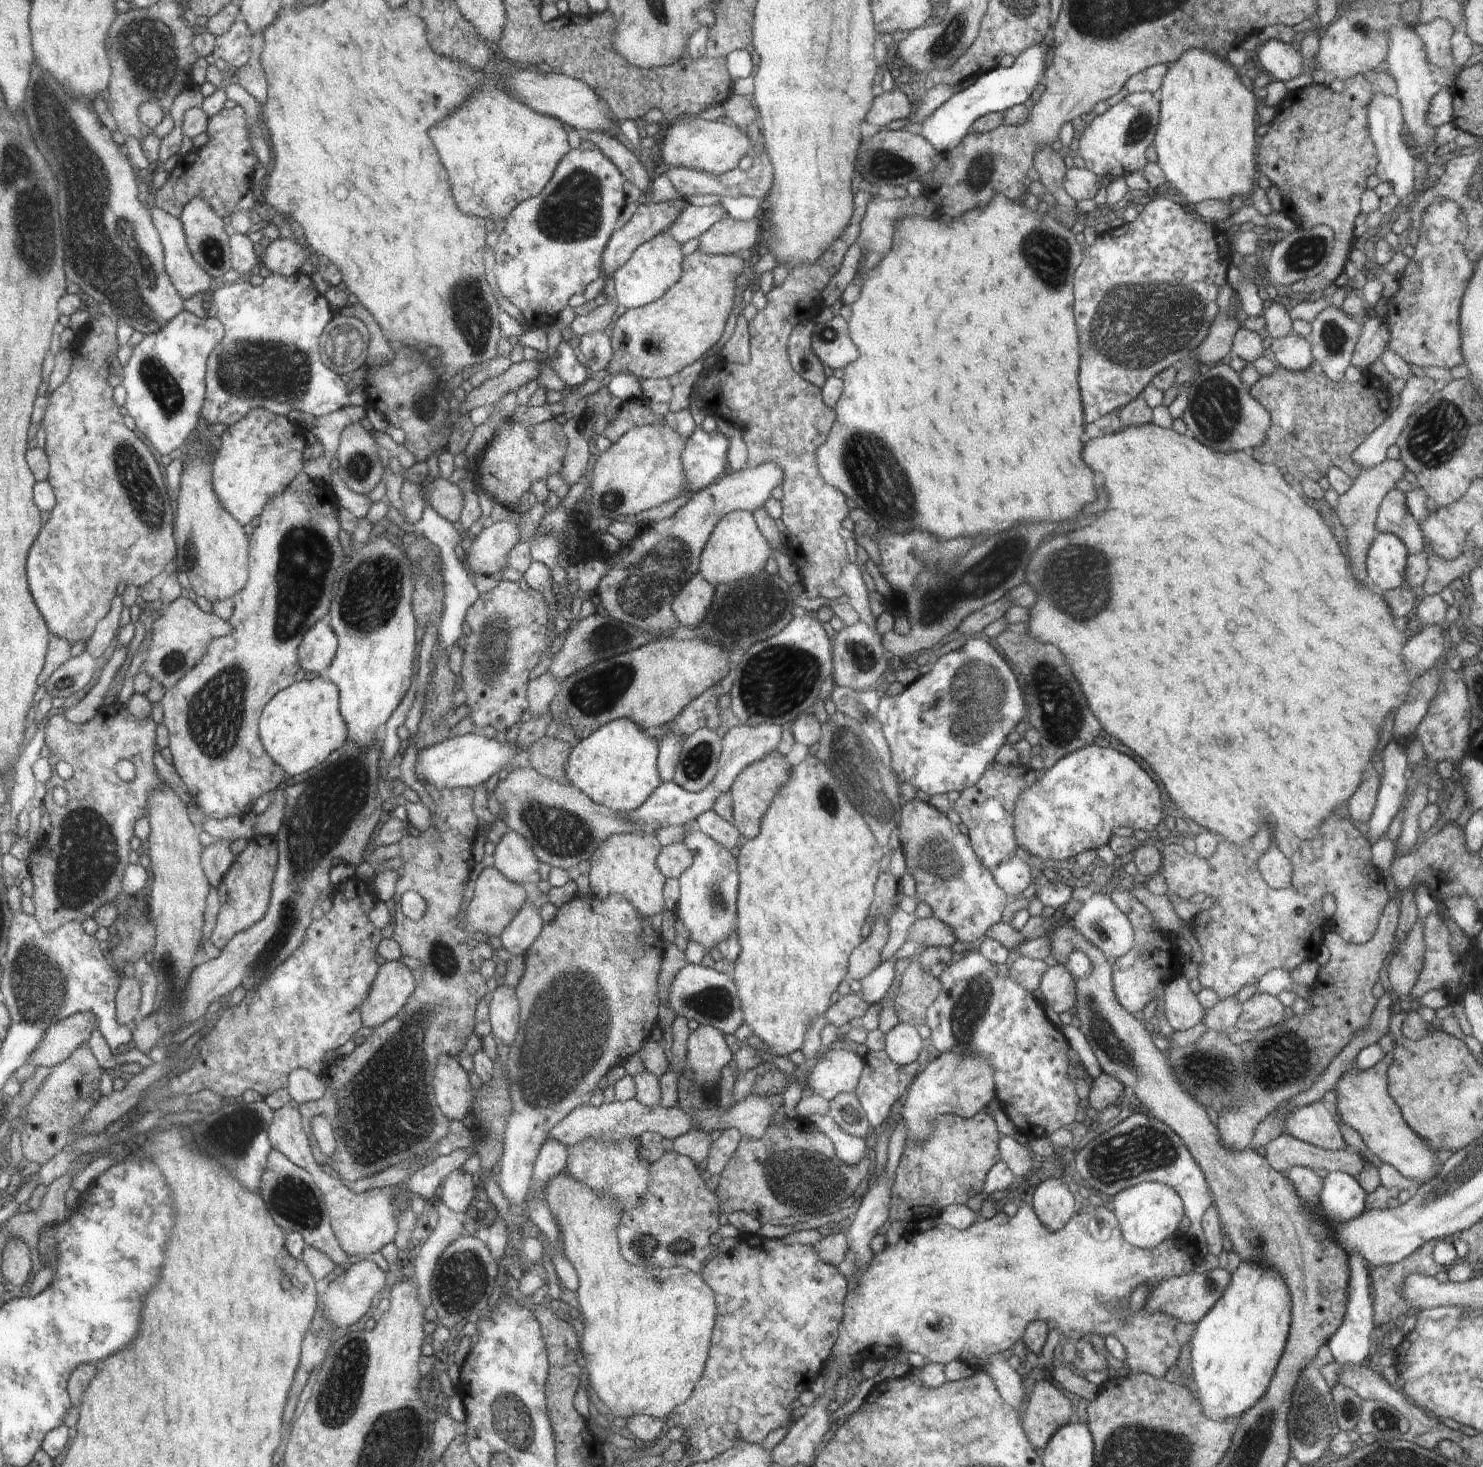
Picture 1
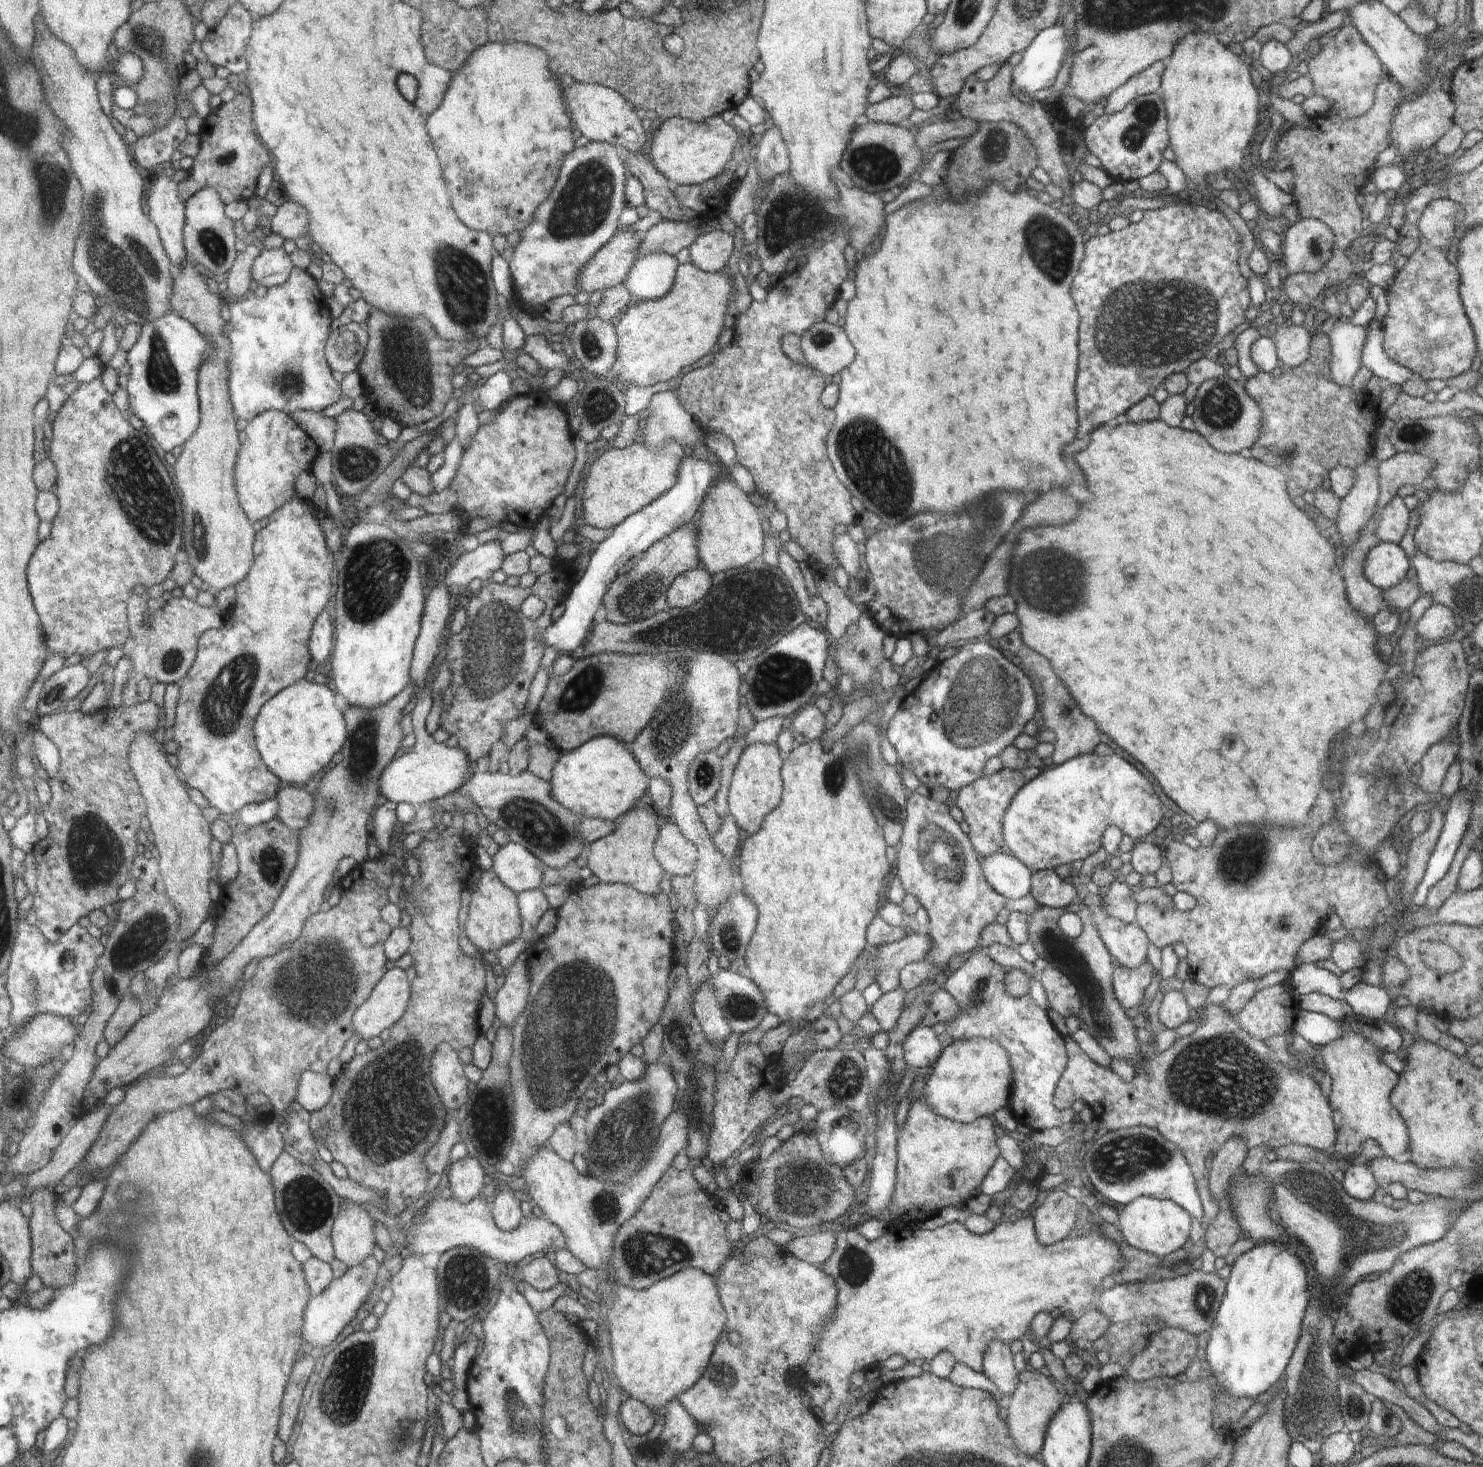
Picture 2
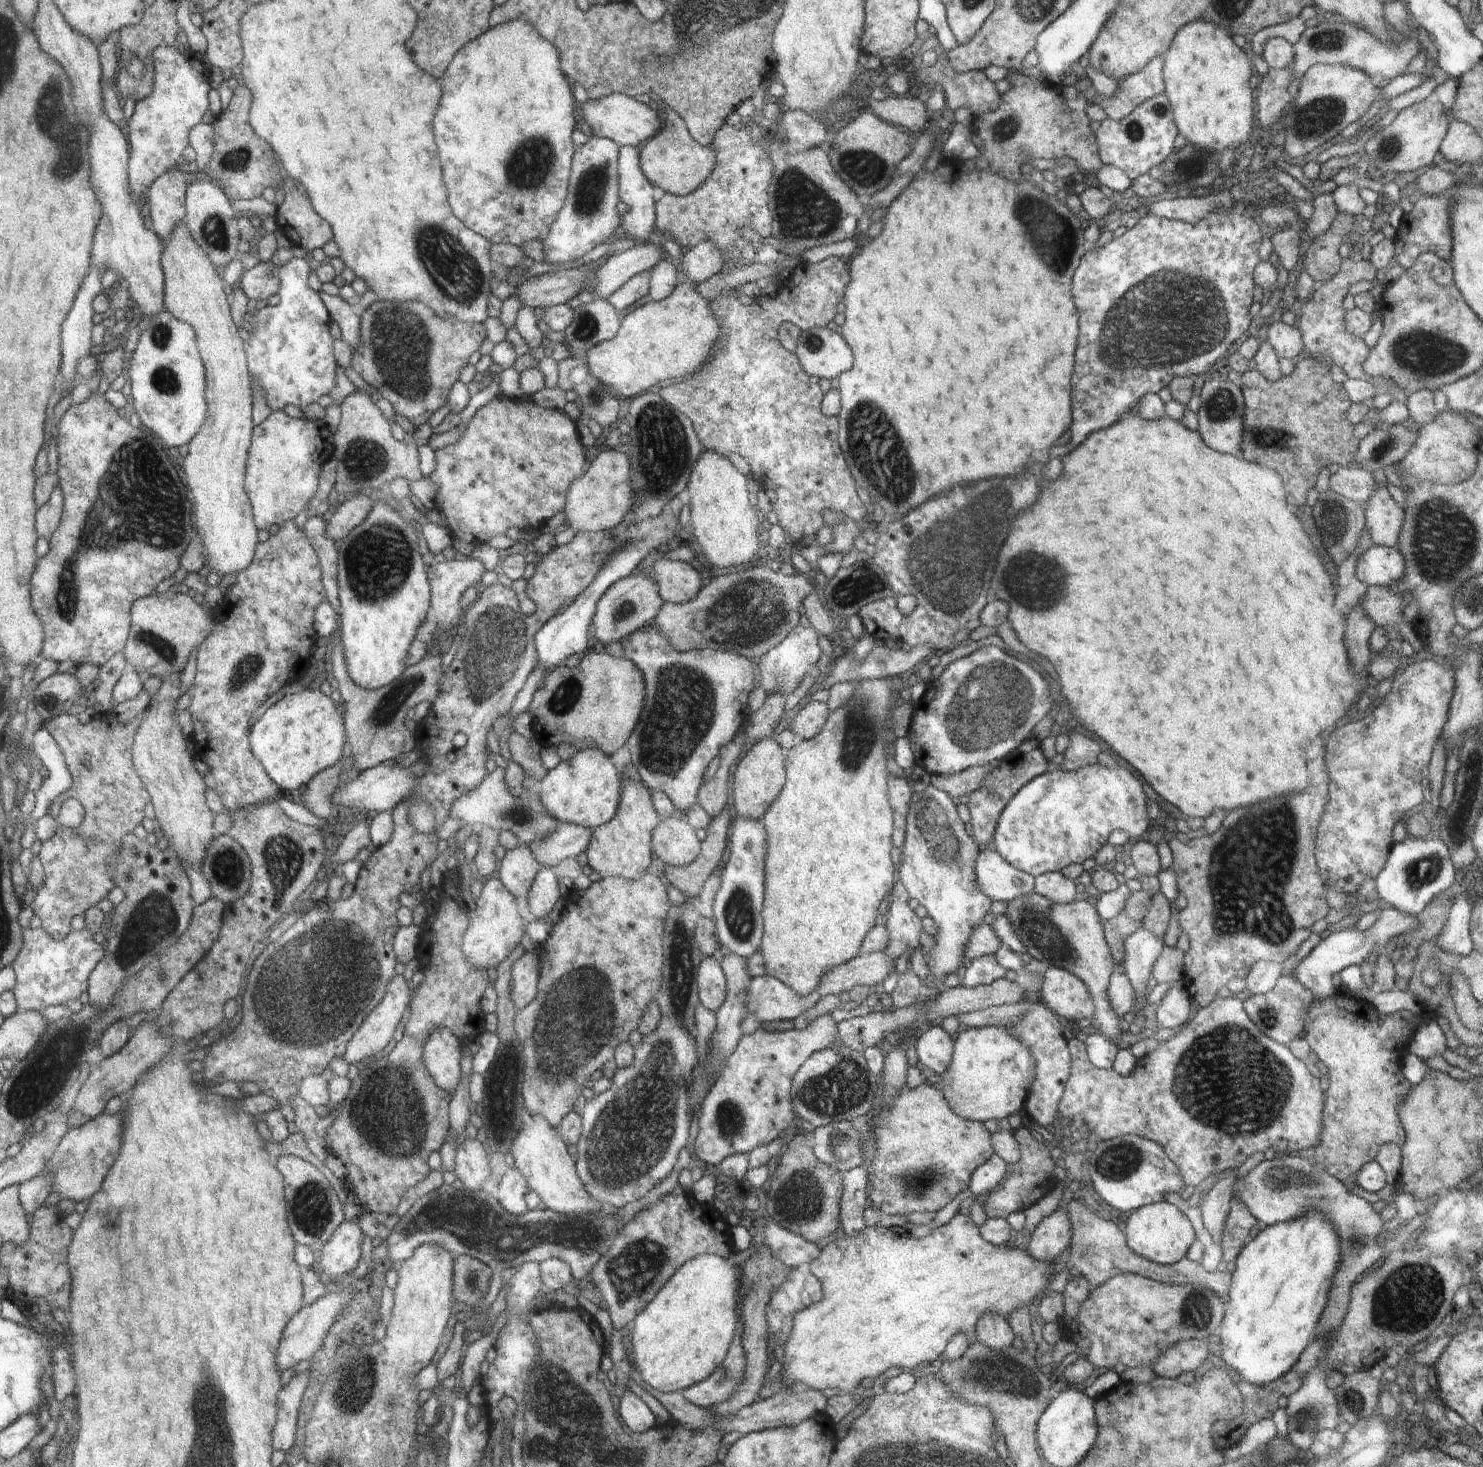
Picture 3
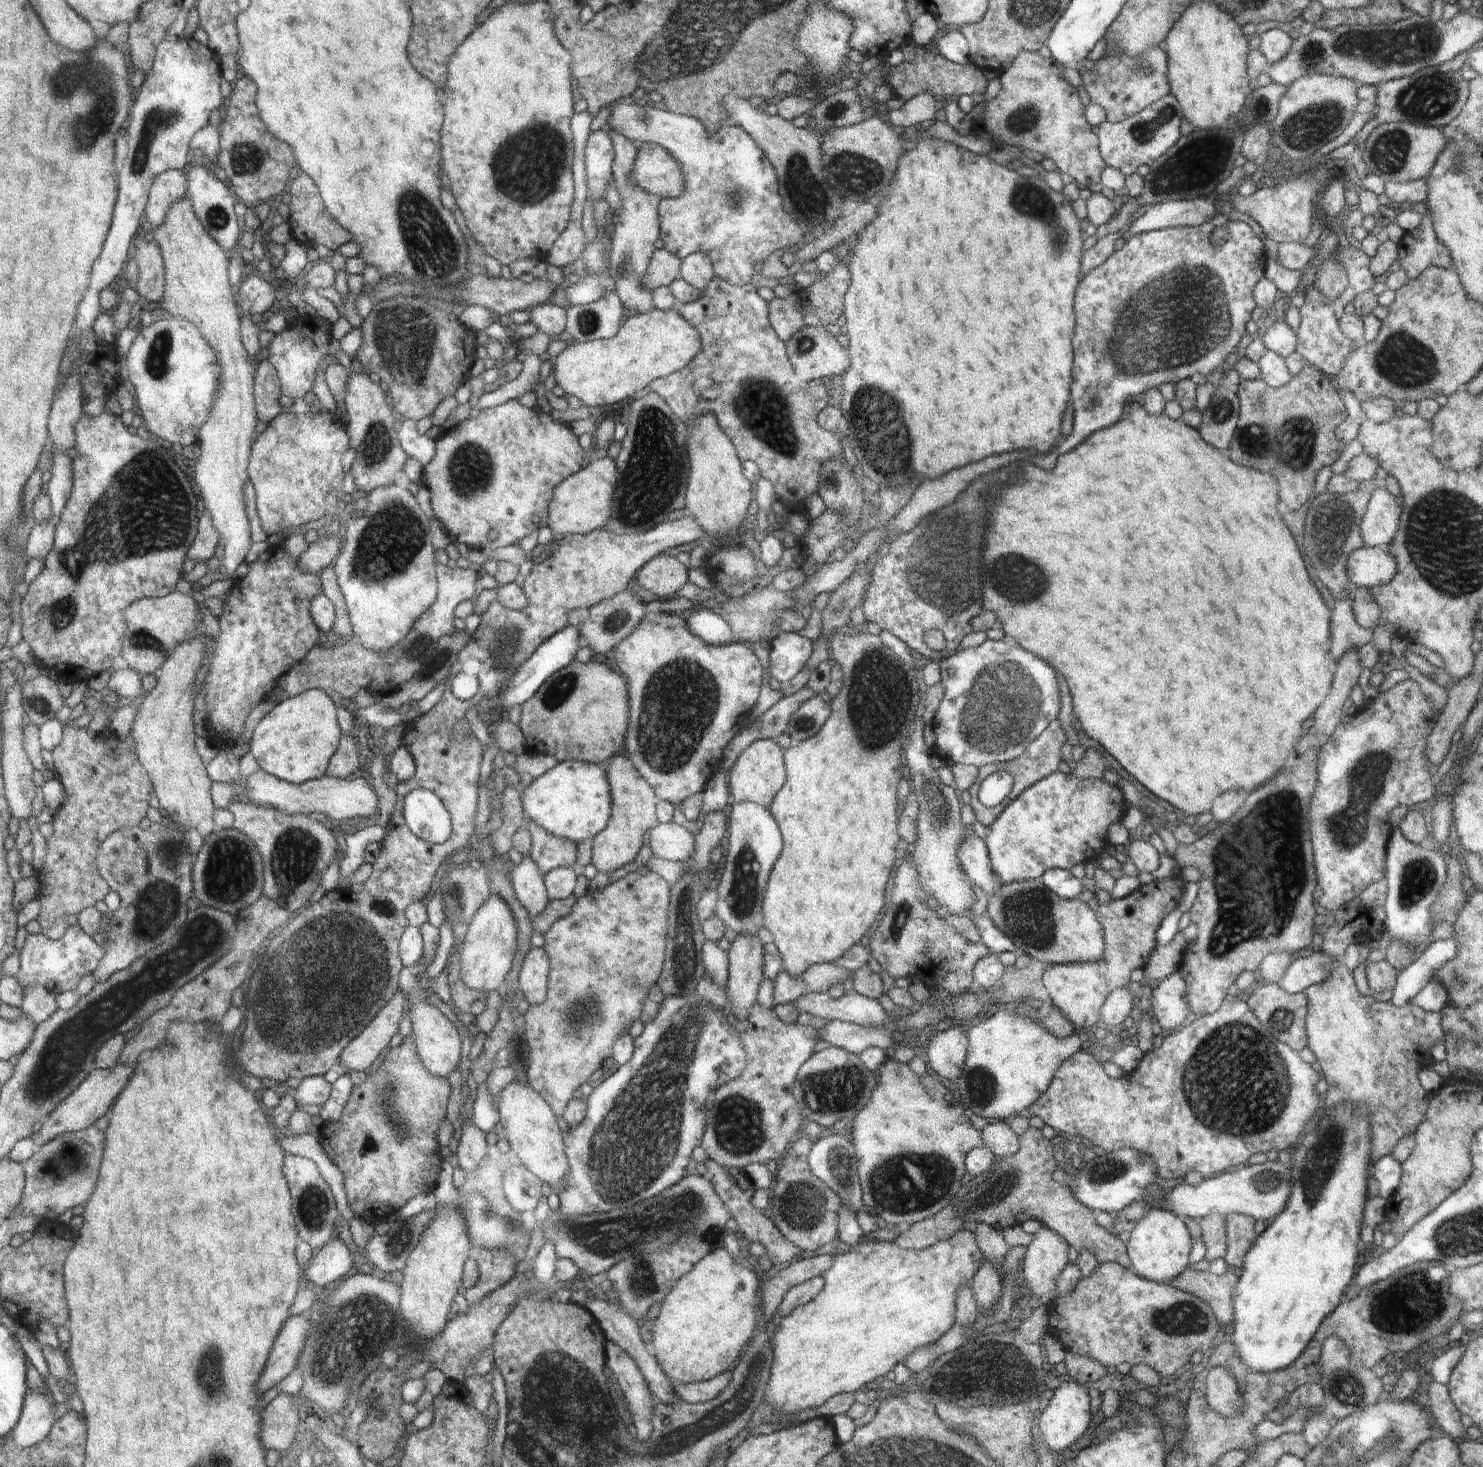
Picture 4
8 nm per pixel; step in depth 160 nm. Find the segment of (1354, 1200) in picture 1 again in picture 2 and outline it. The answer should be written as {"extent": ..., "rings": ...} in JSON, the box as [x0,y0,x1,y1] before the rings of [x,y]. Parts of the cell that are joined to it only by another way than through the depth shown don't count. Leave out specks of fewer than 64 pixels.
{"extent":[1341,1160,1379,1201],"rings":[[[1361,1160],[1349,1164],[1344,1171],[1344,1180],[1341,1182],[1344,1190],[1352,1199],[1370,1201],[1379,1187],[1371,1170]]]}

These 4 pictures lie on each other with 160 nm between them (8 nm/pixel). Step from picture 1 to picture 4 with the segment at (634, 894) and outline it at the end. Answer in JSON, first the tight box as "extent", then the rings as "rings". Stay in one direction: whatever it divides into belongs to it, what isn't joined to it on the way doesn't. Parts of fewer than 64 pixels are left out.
{"extent":[592,755,656,872],"rings":[[[616,755],[604,765],[604,772],[611,791],[611,818],[607,827],[599,832],[593,840],[592,862],[600,872],[612,872],[634,860],[640,846],[644,844],[644,834],[648,828],[656,826],[656,795],[655,789],[648,784],[630,758]]]}

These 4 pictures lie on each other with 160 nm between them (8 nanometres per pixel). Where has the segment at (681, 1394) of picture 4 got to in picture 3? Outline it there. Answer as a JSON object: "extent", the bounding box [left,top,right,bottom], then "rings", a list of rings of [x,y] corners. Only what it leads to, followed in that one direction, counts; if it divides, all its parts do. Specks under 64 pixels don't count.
{"extent":[681,1330,747,1409],"rings":[[[736,1330],[732,1340],[732,1350],[728,1350],[724,1358],[724,1368],[720,1368],[720,1372],[712,1372],[712,1376],[708,1376],[703,1383],[698,1383],[681,1392],[688,1402],[701,1408],[711,1409],[732,1400],[732,1396],[738,1394],[747,1366],[747,1354],[740,1346],[743,1343],[740,1342],[742,1340],[740,1336],[742,1336],[742,1330]]]}

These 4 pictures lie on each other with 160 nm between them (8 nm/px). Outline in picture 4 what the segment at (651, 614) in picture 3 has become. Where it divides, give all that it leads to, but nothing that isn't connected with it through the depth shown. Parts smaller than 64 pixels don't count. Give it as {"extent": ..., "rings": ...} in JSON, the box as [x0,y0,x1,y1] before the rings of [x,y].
{"extent":[577,592,647,654],"rings":[[[623,592],[612,599],[604,599],[602,603],[589,608],[589,616],[579,621],[577,629],[581,634],[582,644],[591,648],[594,654],[606,654],[627,638],[634,630],[639,620],[647,614],[640,597],[635,593]]]}

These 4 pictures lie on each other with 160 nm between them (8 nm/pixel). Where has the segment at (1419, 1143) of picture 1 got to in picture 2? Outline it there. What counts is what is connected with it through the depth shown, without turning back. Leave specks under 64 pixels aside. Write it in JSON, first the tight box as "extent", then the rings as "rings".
{"extent":[1318,1025,1409,1163],"rings":[[[1356,1025],[1347,1030],[1343,1037],[1337,1038],[1318,1047],[1318,1062],[1325,1072],[1328,1072],[1332,1078],[1332,1088],[1329,1098],[1329,1105],[1333,1112],[1334,1126],[1336,1127],[1337,1137],[1331,1156],[1335,1157],[1335,1152],[1339,1156],[1358,1156],[1359,1145],[1373,1138],[1377,1140],[1385,1152],[1385,1156],[1403,1163],[1409,1160],[1409,1136],[1404,1119],[1398,1114],[1398,1111],[1390,1102],[1391,1092],[1398,1084],[1399,1074],[1392,1070],[1383,1061],[1383,1051],[1374,1041],[1371,1041],[1364,1031]]]}

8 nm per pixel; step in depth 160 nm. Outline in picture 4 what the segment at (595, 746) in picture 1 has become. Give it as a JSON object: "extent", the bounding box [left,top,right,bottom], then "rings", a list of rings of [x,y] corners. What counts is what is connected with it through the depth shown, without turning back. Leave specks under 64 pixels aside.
{"extent":[521,759,611,844],"rings":[[[568,759],[556,764],[541,776],[533,779],[526,788],[522,788],[521,799],[524,817],[536,821],[544,830],[561,839],[580,844],[586,838],[595,838],[602,832],[611,818],[611,791],[604,766]]]}

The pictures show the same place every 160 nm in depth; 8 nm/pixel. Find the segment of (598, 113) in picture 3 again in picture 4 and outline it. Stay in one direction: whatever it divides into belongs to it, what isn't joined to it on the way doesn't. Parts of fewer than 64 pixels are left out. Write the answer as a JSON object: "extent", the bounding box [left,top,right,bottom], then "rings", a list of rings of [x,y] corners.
{"extent":[605,99,804,286],"rings":[[[629,99],[626,104],[619,102],[612,108],[605,128],[614,129],[632,142],[640,140],[642,143],[659,144],[679,161],[683,170],[683,194],[671,199],[659,198],[656,201],[659,237],[664,242],[663,248],[680,260],[698,251],[706,253],[714,265],[715,277],[736,286],[745,286],[751,282],[755,271],[762,269],[762,264],[776,250],[782,250],[802,240],[804,231],[797,220],[785,211],[775,168],[763,149],[740,125],[728,122],[721,124],[715,131],[709,131],[696,117],[679,115]]]}

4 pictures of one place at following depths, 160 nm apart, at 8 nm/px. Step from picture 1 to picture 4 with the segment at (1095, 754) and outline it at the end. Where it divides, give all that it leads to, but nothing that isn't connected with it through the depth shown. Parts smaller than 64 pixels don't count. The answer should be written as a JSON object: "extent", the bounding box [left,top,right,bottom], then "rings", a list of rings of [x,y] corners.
{"extent":[984,771,1128,885],"rings":[[[1060,771],[1045,776],[1014,800],[987,830],[984,840],[997,882],[1003,885],[1014,881],[1036,881],[1048,869],[1070,871],[1080,862],[1086,864],[1088,861],[1098,860],[1108,846],[1108,827],[1113,822],[1122,820],[1128,805],[1122,789],[1116,785],[1110,786],[1103,778],[1082,780],[1073,772]]]}

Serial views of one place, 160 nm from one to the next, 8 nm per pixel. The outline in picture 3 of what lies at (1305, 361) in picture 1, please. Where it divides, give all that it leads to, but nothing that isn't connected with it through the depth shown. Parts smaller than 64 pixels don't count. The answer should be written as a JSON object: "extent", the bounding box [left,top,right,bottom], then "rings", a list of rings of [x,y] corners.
{"extent":[1267,321,1304,361],"rings":[[[1276,321],[1269,326],[1267,337],[1267,341],[1279,358],[1290,358],[1296,361],[1304,354],[1303,340],[1297,326],[1293,327],[1284,321]]]}

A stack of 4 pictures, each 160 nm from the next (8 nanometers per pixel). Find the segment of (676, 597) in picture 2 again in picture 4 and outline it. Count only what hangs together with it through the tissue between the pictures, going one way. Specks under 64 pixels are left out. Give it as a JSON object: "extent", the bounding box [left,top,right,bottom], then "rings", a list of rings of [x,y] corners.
{"extent":[636,553,689,599],"rings":[[[664,553],[640,567],[636,578],[640,588],[665,599],[668,596],[674,597],[689,581],[688,571],[677,558]]]}

